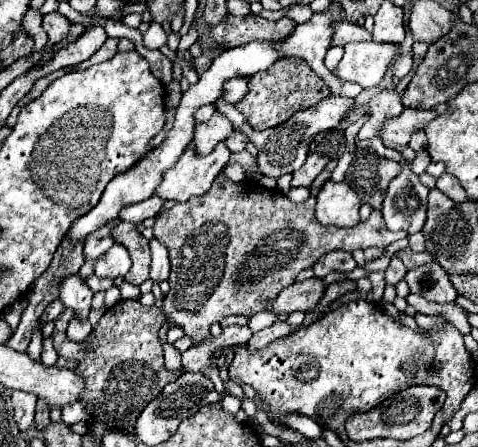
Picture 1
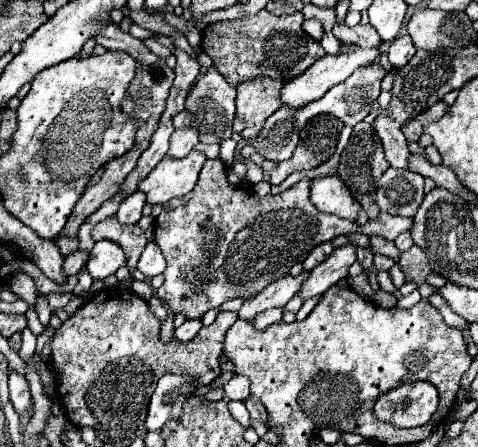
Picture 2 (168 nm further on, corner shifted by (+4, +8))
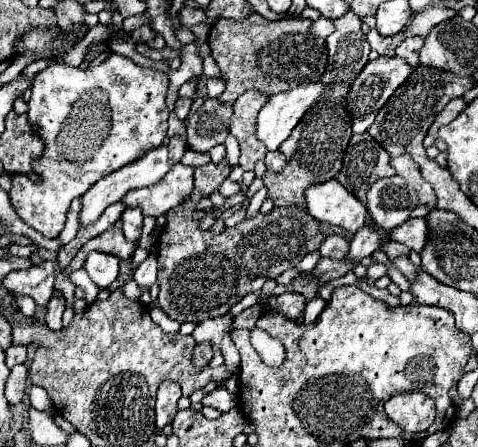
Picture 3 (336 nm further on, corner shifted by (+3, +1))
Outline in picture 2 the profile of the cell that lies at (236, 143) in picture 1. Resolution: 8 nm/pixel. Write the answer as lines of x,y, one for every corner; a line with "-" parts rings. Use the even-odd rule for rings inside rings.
211,66
207,74
201,76
191,88
185,100
185,110
191,114
191,126
199,132
199,140
205,144
213,144
213,142
219,144
231,138
233,134
231,126
235,118
235,88
227,84
227,80
217,72
215,66

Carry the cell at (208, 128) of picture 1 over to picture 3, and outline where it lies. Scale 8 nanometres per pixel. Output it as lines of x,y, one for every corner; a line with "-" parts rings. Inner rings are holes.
160,145
160,147
152,149
152,151
148,151
142,159
138,159
138,161
134,161
134,163
128,163
126,167
122,167
122,169
118,169
118,171
106,175
106,177
102,177
100,181
96,181
96,183
90,187
90,191
86,191
86,193
82,195
80,227
88,225
88,223
94,223
110,203
120,201
128,191
138,189
138,187
154,185
154,183
160,181
170,169
172,169
172,163
168,161
168,147
166,147
166,145

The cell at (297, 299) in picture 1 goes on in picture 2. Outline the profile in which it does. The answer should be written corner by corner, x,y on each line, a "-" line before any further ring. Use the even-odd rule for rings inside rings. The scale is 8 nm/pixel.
351,242
347,246
335,248
331,256
309,272
309,278
303,282
299,294
307,300
311,296
321,296
329,286
347,278
349,266
357,260
357,246

